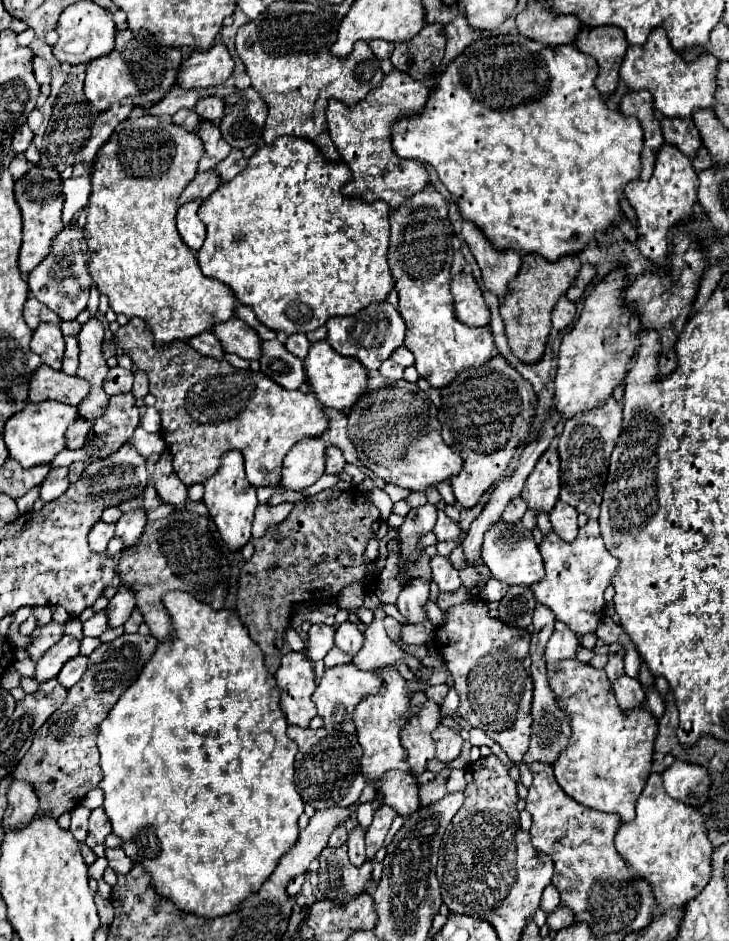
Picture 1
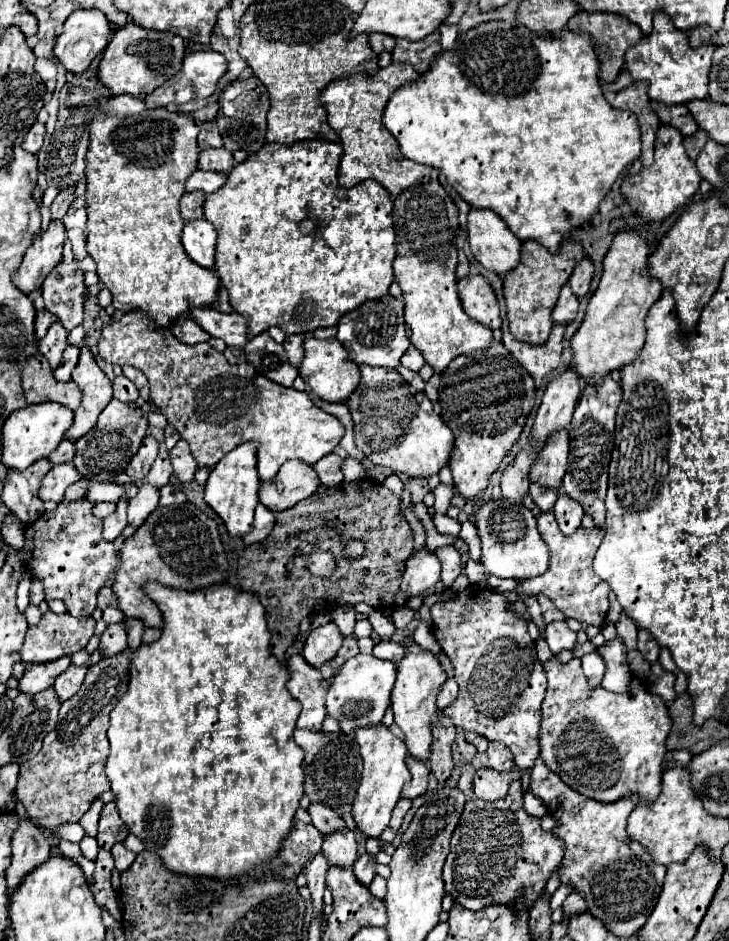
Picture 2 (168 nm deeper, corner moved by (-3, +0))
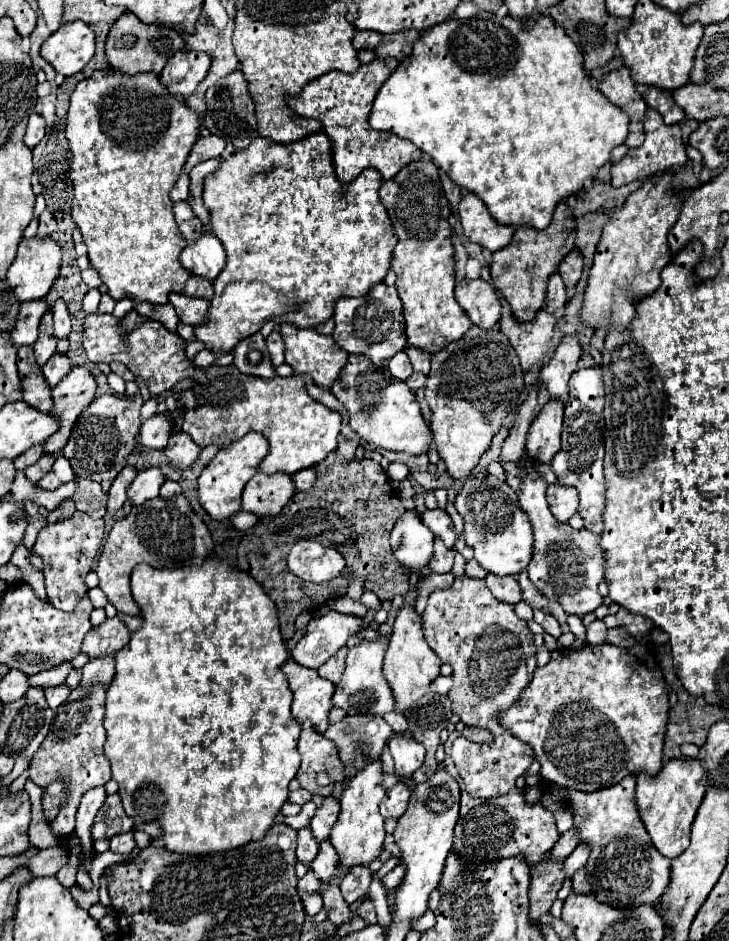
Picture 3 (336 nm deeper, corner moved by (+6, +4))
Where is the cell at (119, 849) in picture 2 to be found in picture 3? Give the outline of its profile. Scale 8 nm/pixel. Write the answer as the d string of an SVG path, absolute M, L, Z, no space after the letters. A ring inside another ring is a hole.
M134 830L110 838L110 850L112 850L112 852L130 854L130 852L134 850L134 846L136 846L136 842L134 842Z

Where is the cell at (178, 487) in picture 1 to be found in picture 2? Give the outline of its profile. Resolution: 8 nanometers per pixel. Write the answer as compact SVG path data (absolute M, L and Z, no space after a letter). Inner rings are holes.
M183 438L173 446L173 450L169 452L169 458L171 458L171 466L173 466L175 478L181 484L189 484L193 480L195 470L197 470L197 462L191 456L189 446L187 446L187 442Z

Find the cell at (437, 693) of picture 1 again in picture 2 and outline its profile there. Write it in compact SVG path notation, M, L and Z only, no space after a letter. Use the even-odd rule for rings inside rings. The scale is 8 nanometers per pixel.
M447 678L447 682L443 684L439 696L437 696L437 706L443 710L445 706L449 706L453 700L457 698L457 682L455 678Z

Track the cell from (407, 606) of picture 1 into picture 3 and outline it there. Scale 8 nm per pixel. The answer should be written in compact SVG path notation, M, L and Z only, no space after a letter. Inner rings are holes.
M406 510L390 532L390 544L398 562L412 574L428 566L432 558L434 534L420 522L420 512Z

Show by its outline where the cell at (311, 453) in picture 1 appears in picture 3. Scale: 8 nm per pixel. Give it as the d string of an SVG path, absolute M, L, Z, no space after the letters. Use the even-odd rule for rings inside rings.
M258 472L244 488L242 510L256 516L272 516L278 514L292 496L294 484L288 474L268 476L264 472Z

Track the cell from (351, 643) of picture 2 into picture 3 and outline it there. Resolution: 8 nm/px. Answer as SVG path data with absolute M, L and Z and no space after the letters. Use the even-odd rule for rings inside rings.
M340 648L328 662L324 662L320 668L318 668L318 674L330 682L340 682L342 674L344 674L344 660L346 660L346 652L348 648Z

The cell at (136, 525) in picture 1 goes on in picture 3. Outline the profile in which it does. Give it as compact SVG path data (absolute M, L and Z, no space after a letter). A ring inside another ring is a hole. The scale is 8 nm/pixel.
M156 466L144 468L144 470L136 476L136 480L132 482L132 486L130 486L130 490L128 490L128 498L132 500L134 506L140 506L140 504L144 504L146 500L158 496L158 490L160 490L160 486L162 486L164 482L166 482L166 478L164 478L164 474L162 474L160 468L156 468Z

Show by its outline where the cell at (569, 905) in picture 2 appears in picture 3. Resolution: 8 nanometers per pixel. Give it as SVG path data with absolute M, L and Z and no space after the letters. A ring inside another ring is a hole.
M580 868L580 870L576 870L574 872L574 876L572 876L572 882L574 882L574 888L572 890L576 890L576 892L590 892L590 882L588 882L588 874L586 874L586 868Z

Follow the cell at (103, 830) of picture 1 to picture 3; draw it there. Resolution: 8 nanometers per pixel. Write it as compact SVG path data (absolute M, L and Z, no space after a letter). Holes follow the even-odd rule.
M118 794L107 796L106 802L96 814L96 822L92 824L92 838L112 838L116 834L132 830L132 820L124 814L122 802Z

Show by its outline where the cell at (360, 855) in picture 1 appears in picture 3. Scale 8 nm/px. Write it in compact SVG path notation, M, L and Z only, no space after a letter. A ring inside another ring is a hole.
M356 866L350 870L350 874L346 874L340 882L340 890L342 890L342 896L348 904L354 904L356 900L360 900L362 896L366 896L368 888L370 888L370 880L372 880L372 874L366 866Z

